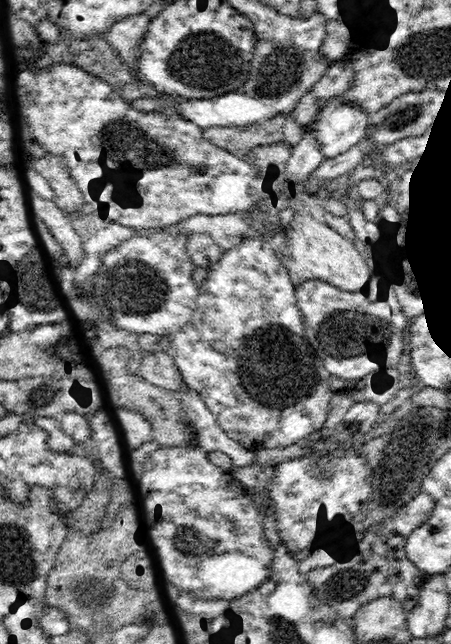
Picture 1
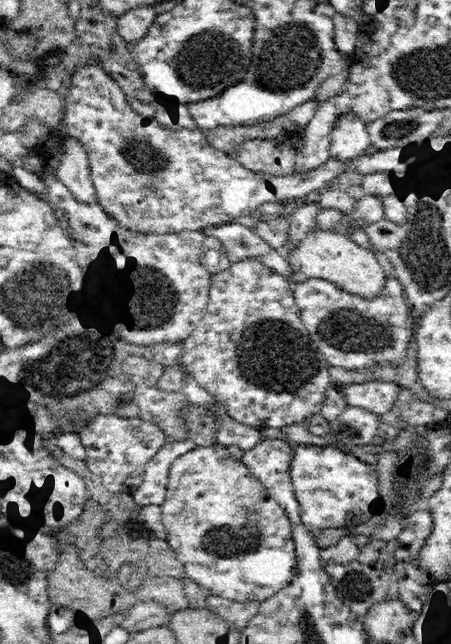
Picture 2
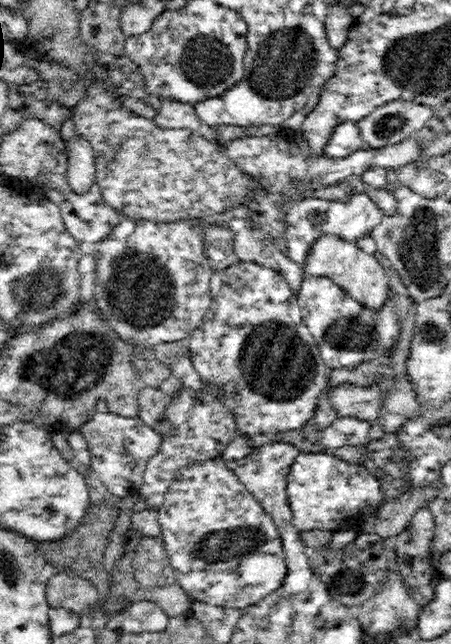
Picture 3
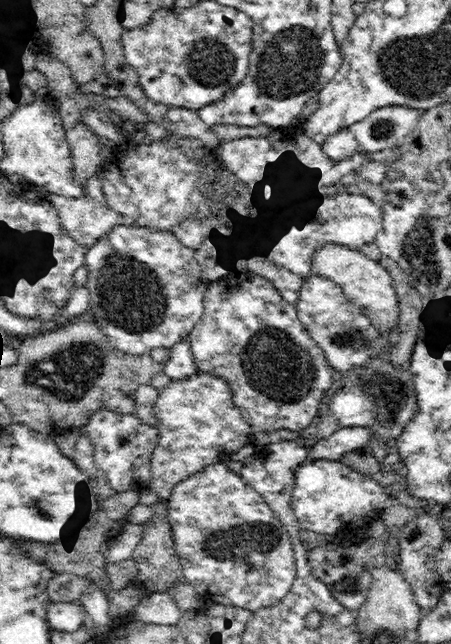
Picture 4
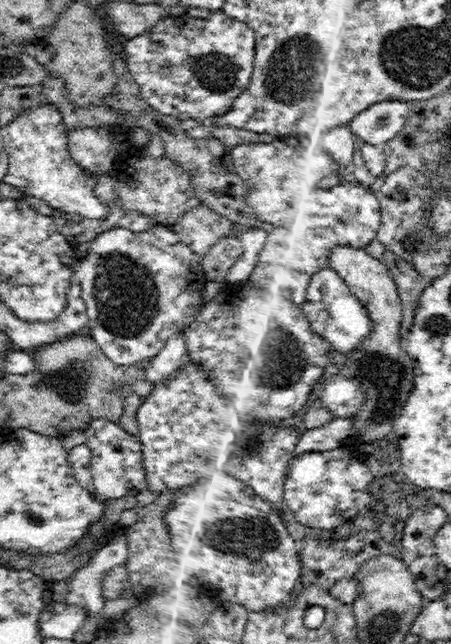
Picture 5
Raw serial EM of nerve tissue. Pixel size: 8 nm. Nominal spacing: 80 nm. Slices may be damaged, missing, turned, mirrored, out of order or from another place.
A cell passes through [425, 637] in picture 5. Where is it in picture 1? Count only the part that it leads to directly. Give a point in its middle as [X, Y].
[428, 617]

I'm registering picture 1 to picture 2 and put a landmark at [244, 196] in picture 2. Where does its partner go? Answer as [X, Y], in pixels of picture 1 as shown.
[241, 189]

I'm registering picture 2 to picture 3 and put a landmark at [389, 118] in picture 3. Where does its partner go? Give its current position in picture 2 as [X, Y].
[394, 124]

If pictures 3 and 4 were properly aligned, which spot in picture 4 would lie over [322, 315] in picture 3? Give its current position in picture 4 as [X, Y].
[322, 319]

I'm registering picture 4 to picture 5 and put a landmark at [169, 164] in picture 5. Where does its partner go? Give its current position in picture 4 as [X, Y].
[162, 160]

